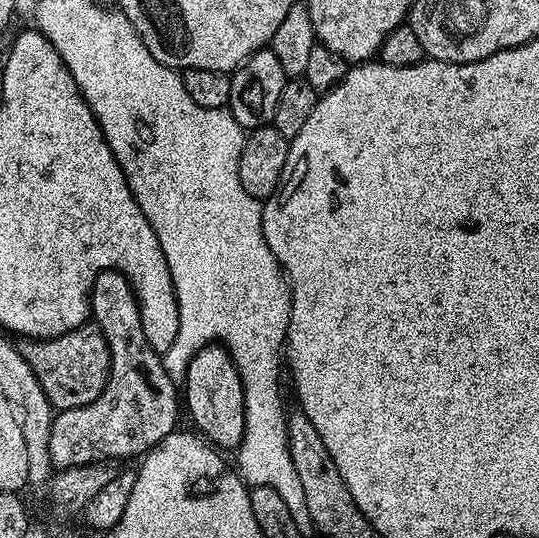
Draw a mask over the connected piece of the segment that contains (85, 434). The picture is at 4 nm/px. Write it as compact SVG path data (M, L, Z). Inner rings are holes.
M112 268L99 272L91 287L91 310L93 323L103 331L111 355L111 369L107 388L93 402L80 408L55 412L55 421L49 430L49 458L56 469L76 468L82 464L102 464L120 462L130 456L142 457L153 446L157 446L168 434L176 431L181 414L181 396L175 388L176 381L165 370L160 353L156 352L152 341L141 326L139 300L131 284L121 273Z

